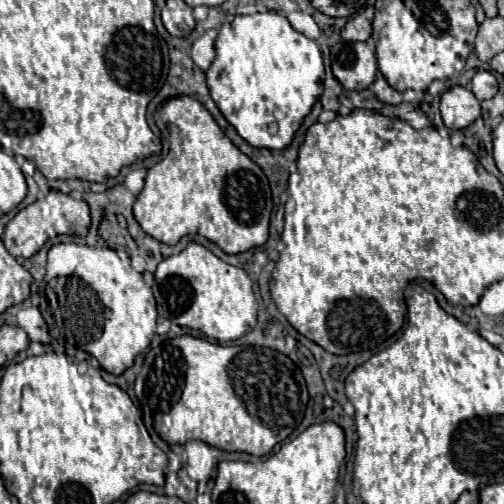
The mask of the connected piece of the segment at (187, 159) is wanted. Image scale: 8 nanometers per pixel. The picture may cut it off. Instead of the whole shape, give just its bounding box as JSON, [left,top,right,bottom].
[134,98,272,254]

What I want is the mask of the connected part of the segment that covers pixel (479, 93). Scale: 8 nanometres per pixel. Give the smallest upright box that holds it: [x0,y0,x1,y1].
[472,70,498,100]

